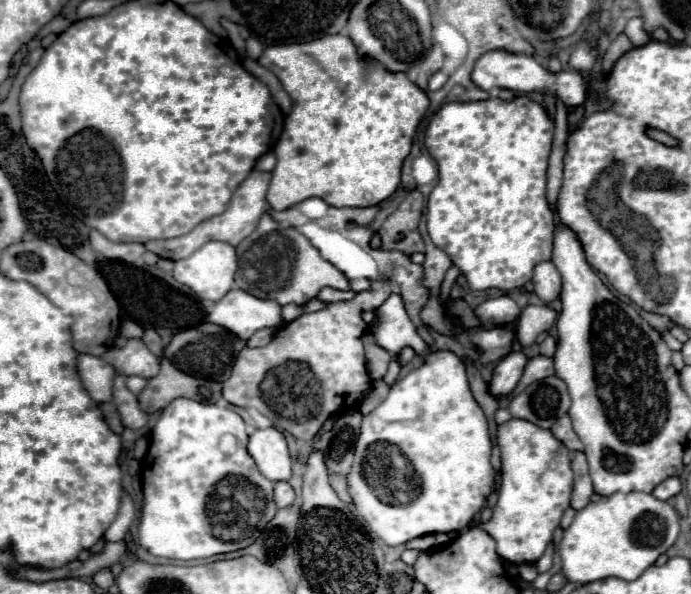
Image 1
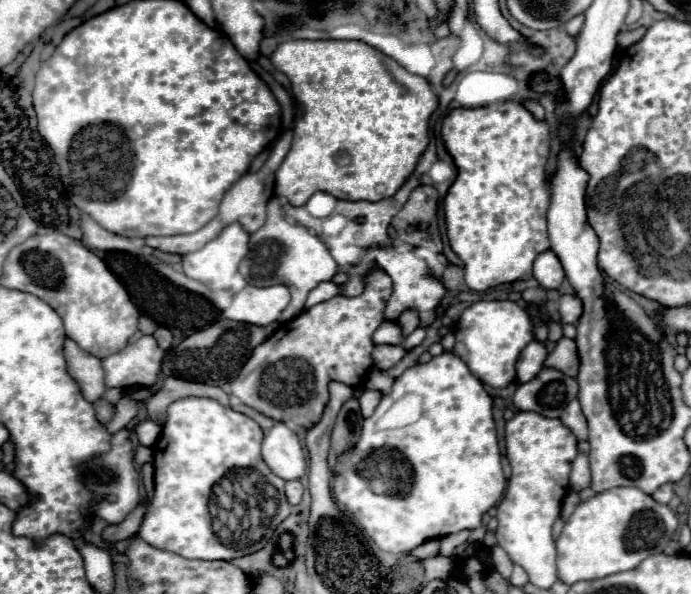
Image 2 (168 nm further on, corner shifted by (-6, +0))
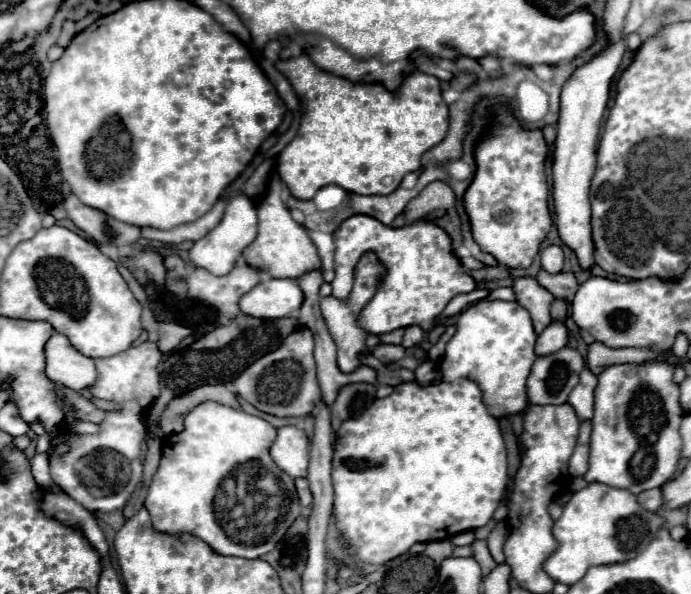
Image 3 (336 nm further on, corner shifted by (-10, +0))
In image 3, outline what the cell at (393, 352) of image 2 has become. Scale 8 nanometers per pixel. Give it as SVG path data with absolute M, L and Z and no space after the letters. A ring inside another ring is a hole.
M378 344L374 350L372 350L372 356L376 356L382 364L392 364L400 358L404 358L406 350L402 346L394 346L394 344Z

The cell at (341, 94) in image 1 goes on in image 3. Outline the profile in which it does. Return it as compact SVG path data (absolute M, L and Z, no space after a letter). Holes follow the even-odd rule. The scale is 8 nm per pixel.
M306 52L296 58L276 62L276 68L290 80L296 90L304 114L296 138L282 150L278 158L278 174L298 200L310 200L320 188L336 184L348 192L374 196L390 194L402 182L408 172L420 168L420 156L436 146L448 130L448 106L440 96L440 80L412 70L404 74L404 80L396 92L388 90L382 82L350 82L332 72L320 70Z

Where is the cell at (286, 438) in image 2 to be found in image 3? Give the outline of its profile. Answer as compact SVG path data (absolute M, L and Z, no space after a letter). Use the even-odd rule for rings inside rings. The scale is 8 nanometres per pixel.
M284 426L278 430L276 442L270 448L270 456L292 478L306 476L308 472L308 438L304 430L296 426Z

